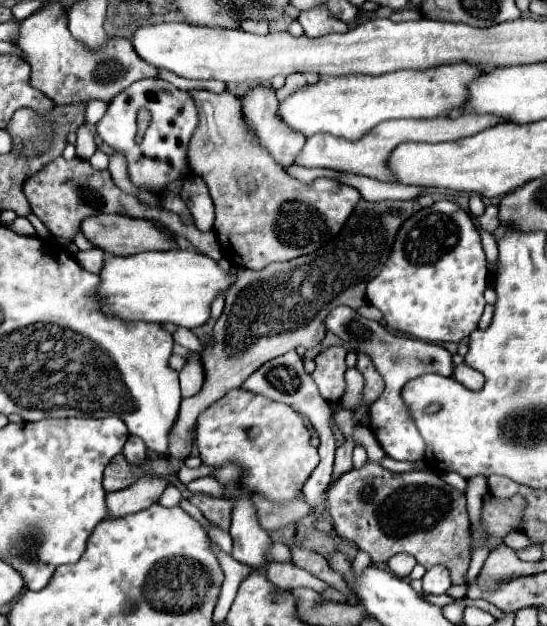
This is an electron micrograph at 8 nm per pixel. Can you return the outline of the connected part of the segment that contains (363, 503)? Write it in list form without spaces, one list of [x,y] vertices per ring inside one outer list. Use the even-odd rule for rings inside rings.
[[[341,410],[335,414],[335,418],[336,425],[345,438],[350,437],[355,445],[364,446],[368,459],[362,468],[338,476],[328,488],[328,512],[332,516],[334,532],[344,540],[356,542],[358,550],[368,552],[372,564],[384,564],[394,554],[406,552],[412,554],[418,560],[418,564],[422,564],[426,570],[430,570],[436,564],[448,568],[452,584],[460,584],[460,578],[466,574],[470,566],[470,546],[472,546],[464,494],[448,486],[436,472],[414,470],[414,472],[394,474],[382,468],[379,462],[385,453],[372,431],[368,427],[359,426],[351,410]]]

